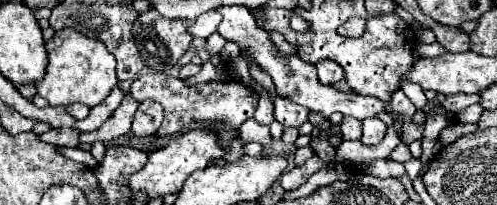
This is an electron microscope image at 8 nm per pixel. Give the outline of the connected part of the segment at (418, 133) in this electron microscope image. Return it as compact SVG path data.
M411 117L403 119L403 141L409 145L415 139L423 137L423 125L411 125Z

